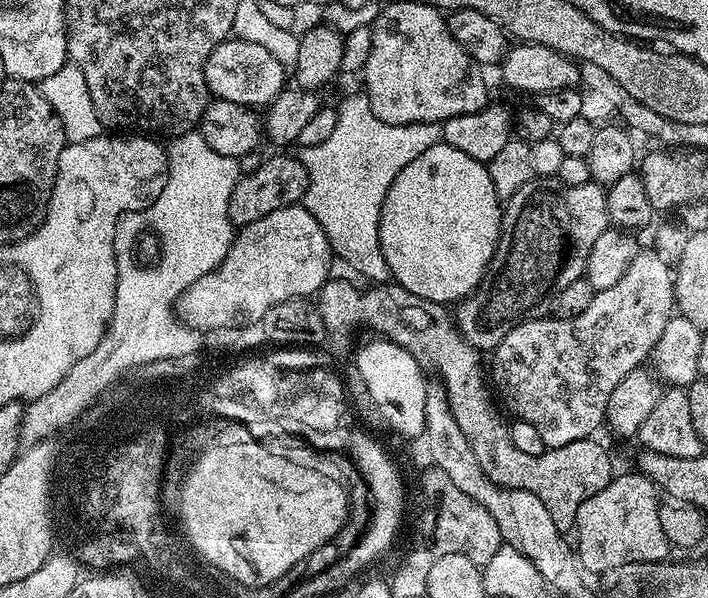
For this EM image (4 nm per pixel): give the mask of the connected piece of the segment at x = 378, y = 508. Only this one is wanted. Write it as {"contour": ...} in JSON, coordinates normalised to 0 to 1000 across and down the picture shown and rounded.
{"contour":[[[501,707],[475,711],[472,722],[441,722],[432,739],[442,749],[463,756],[492,759],[501,773],[507,789],[520,809],[525,833],[525,863],[523,876],[506,901],[506,906],[490,925],[506,952],[513,958],[523,950],[523,941],[537,936],[552,916],[556,900],[564,893],[573,856],[573,819],[568,804],[562,803],[562,783],[549,766],[541,746],[520,724],[503,716]]]}

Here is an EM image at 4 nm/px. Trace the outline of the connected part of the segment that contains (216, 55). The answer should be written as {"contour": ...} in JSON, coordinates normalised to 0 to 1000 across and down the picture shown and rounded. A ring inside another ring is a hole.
{"contour":[[[323,64],[315,67],[297,90],[288,112],[294,152],[304,166],[336,171],[352,177],[383,176],[384,169],[403,152],[401,122],[404,114],[387,90],[360,70]]]}

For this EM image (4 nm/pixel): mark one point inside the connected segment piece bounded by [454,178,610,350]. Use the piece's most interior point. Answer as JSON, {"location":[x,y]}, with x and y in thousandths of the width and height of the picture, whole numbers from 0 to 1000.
{"location":[771,385]}

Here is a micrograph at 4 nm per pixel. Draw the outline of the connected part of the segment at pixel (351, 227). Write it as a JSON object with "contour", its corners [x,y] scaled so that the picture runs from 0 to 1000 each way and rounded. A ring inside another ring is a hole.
{"contour":[[[513,159],[497,161],[486,176],[479,176],[475,189],[472,224],[442,247],[428,249],[427,266],[435,288],[435,316],[429,321],[428,346],[449,365],[458,380],[469,420],[476,430],[487,433],[516,460],[523,472],[542,472],[551,457],[542,421],[537,415],[537,360],[542,356],[542,333],[548,328],[548,313],[562,298],[566,284],[590,258],[607,251],[607,244],[623,239],[621,207],[547,207],[525,189],[518,166]]]}

